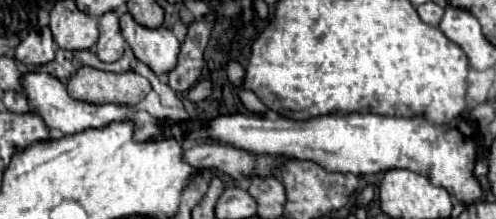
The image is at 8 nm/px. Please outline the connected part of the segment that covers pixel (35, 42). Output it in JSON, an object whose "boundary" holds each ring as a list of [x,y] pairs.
{"boundary":[[[36,27],[16,47],[16,57],[24,65],[44,65],[54,59],[54,53],[56,53],[56,47],[48,27]]]}

